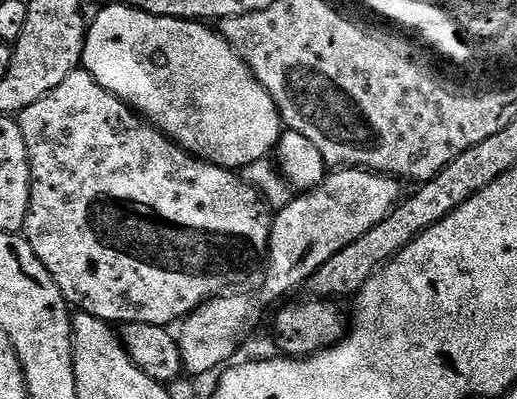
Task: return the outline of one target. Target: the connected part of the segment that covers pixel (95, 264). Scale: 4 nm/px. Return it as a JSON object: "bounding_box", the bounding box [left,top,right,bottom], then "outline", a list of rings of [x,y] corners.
{"bounding_box":[16,69,274,328],"outline":[[[85,69],[68,73],[68,77],[64,77],[64,81],[56,85],[56,89],[52,89],[52,93],[40,97],[36,105],[28,105],[28,109],[18,112],[16,118],[20,133],[24,133],[24,145],[28,149],[30,166],[30,200],[24,238],[28,245],[32,245],[32,253],[40,257],[44,269],[48,269],[52,281],[56,281],[67,303],[81,314],[102,319],[111,325],[143,323],[169,328],[191,315],[207,299],[217,299],[231,289],[241,288],[238,286],[250,275],[250,259],[261,260],[267,254],[274,215],[260,197],[260,193],[256,193],[256,189],[252,189],[252,185],[248,185],[245,178],[238,176],[237,179],[234,176],[237,174],[231,168],[218,167],[215,163],[198,159],[173,143],[123,99],[104,89],[104,85],[97,83]]]}

